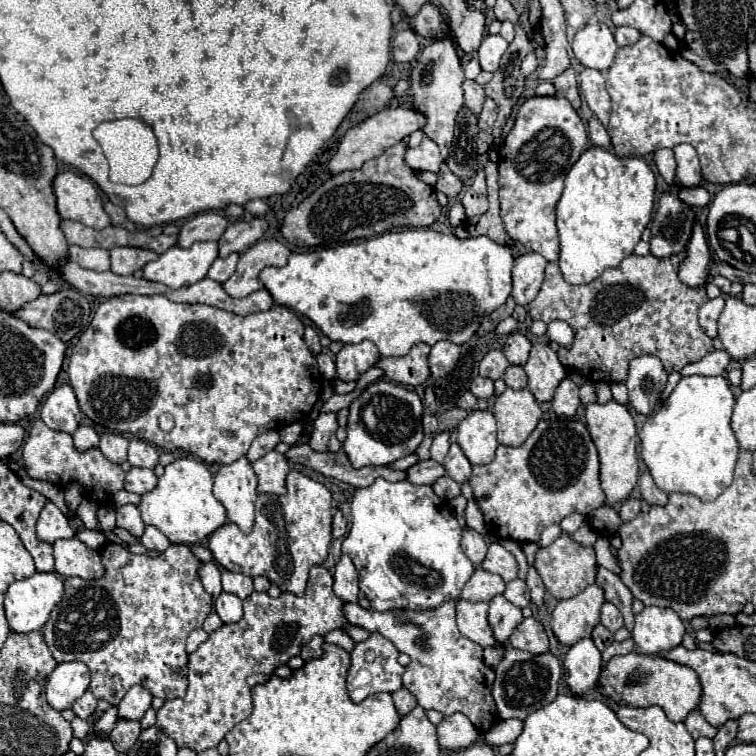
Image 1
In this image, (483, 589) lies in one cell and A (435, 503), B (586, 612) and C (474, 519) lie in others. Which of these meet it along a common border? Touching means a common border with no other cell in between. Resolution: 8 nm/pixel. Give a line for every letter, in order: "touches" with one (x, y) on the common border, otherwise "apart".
A: touches (466, 582)
B: apart
C: apart

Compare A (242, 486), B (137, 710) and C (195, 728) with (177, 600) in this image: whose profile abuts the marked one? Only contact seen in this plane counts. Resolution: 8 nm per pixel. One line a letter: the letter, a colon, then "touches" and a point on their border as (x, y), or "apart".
A: apart
B: touches (131, 687)
C: touches (187, 685)

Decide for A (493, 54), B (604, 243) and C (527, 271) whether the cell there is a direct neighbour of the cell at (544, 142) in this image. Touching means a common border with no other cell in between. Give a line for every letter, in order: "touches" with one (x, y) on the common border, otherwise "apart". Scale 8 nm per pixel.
A: apart
B: touches (559, 199)
C: touches (537, 254)

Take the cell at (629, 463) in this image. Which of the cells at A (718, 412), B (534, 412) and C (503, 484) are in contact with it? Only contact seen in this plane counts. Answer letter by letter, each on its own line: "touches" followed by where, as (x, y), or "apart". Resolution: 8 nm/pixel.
A: touches (638, 446)
B: apart
C: touches (598, 459)

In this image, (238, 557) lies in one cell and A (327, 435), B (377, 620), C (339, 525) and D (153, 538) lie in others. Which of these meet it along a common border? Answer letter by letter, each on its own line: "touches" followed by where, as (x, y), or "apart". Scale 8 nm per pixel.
A: apart
B: apart
C: touches (331, 523)
D: apart

